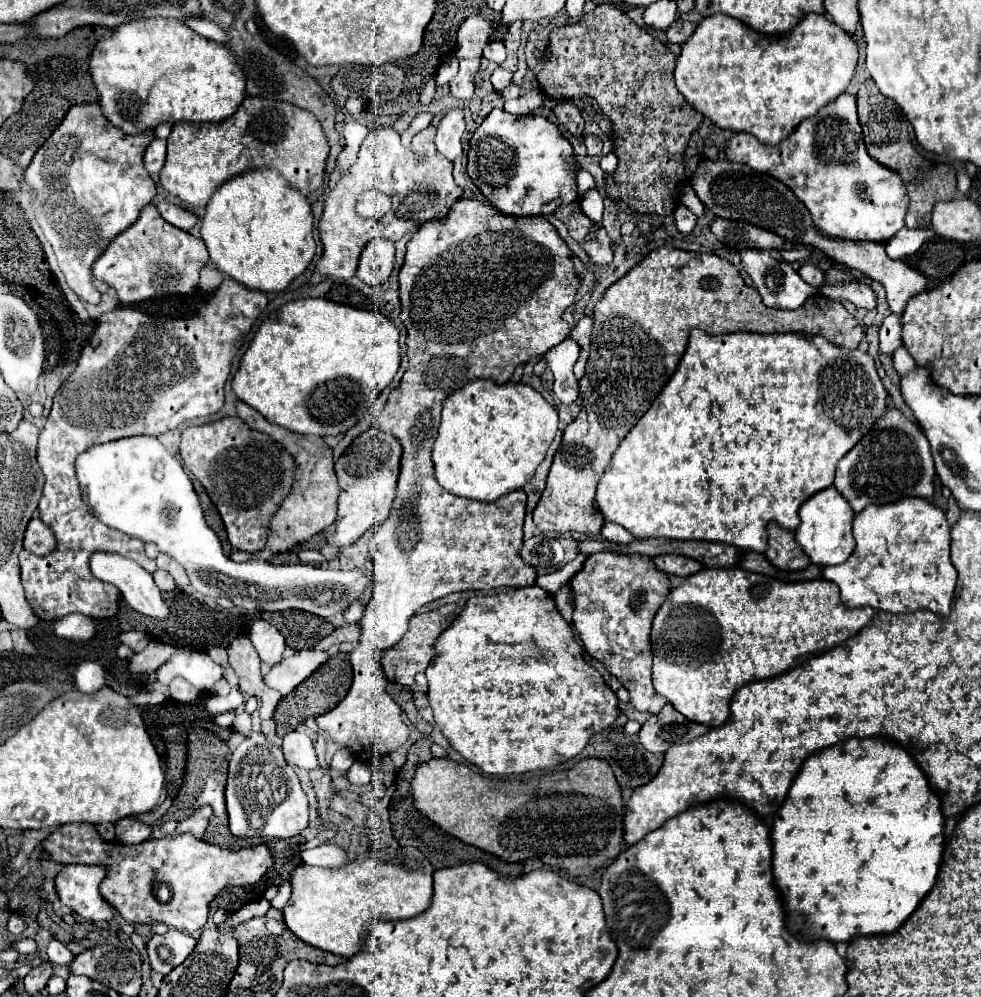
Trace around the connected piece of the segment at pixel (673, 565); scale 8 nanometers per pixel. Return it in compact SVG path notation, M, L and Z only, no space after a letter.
M658 555L658 557L654 557L654 563L660 571L664 571L668 575L680 575L680 577L694 575L702 569L702 565L696 559L682 557L682 555Z

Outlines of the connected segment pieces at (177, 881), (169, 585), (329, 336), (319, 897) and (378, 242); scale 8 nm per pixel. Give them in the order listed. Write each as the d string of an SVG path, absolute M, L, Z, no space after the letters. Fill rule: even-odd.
M88 823L58 827L44 841L44 847L58 863L104 865L106 877L100 885L100 893L128 923L162 921L188 933L202 931L208 921L208 905L218 893L222 893L226 887L254 885L274 865L270 847L264 843L238 851L226 851L218 845L196 839L192 833L182 833L174 837L150 839L134 847L124 847L120 843L102 841L96 827ZM162 883L172 891L172 899L168 903L160 903L156 897L156 887Z
M158 569L158 571L154 573L154 579L156 579L156 585L158 585L162 591L172 591L172 589L176 587L172 575L168 575L166 571L160 571L160 569Z
M324 297L296 299L260 323L232 379L232 391L274 425L320 437L340 435L354 427L378 393L392 383L400 367L398 339L398 329L380 313L338 305Z
M416 847L394 851L394 859L358 857L340 869L298 865L292 873L292 897L284 907L288 929L312 947L352 957L369 935L371 921L398 921L424 913L432 901L432 865Z
M372 239L360 255L356 277L372 287L386 283L392 273L394 251L396 249L388 239Z

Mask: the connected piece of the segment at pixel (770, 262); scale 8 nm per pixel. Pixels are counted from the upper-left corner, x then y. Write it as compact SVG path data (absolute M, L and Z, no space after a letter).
M746 249L746 251L740 253L740 257L742 257L744 271L752 277L752 281L754 281L758 293L762 295L762 301L764 301L766 307L774 307L774 309L798 309L810 295L816 293L814 287L810 287L806 281L802 281L798 271L792 269L790 263L778 261L778 259L774 259L766 251Z

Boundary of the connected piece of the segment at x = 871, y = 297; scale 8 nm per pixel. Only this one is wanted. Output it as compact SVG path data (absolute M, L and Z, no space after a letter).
M852 281L844 285L826 285L820 289L820 293L838 301L846 299L862 309L876 309L876 293L872 291L870 285L862 281Z

